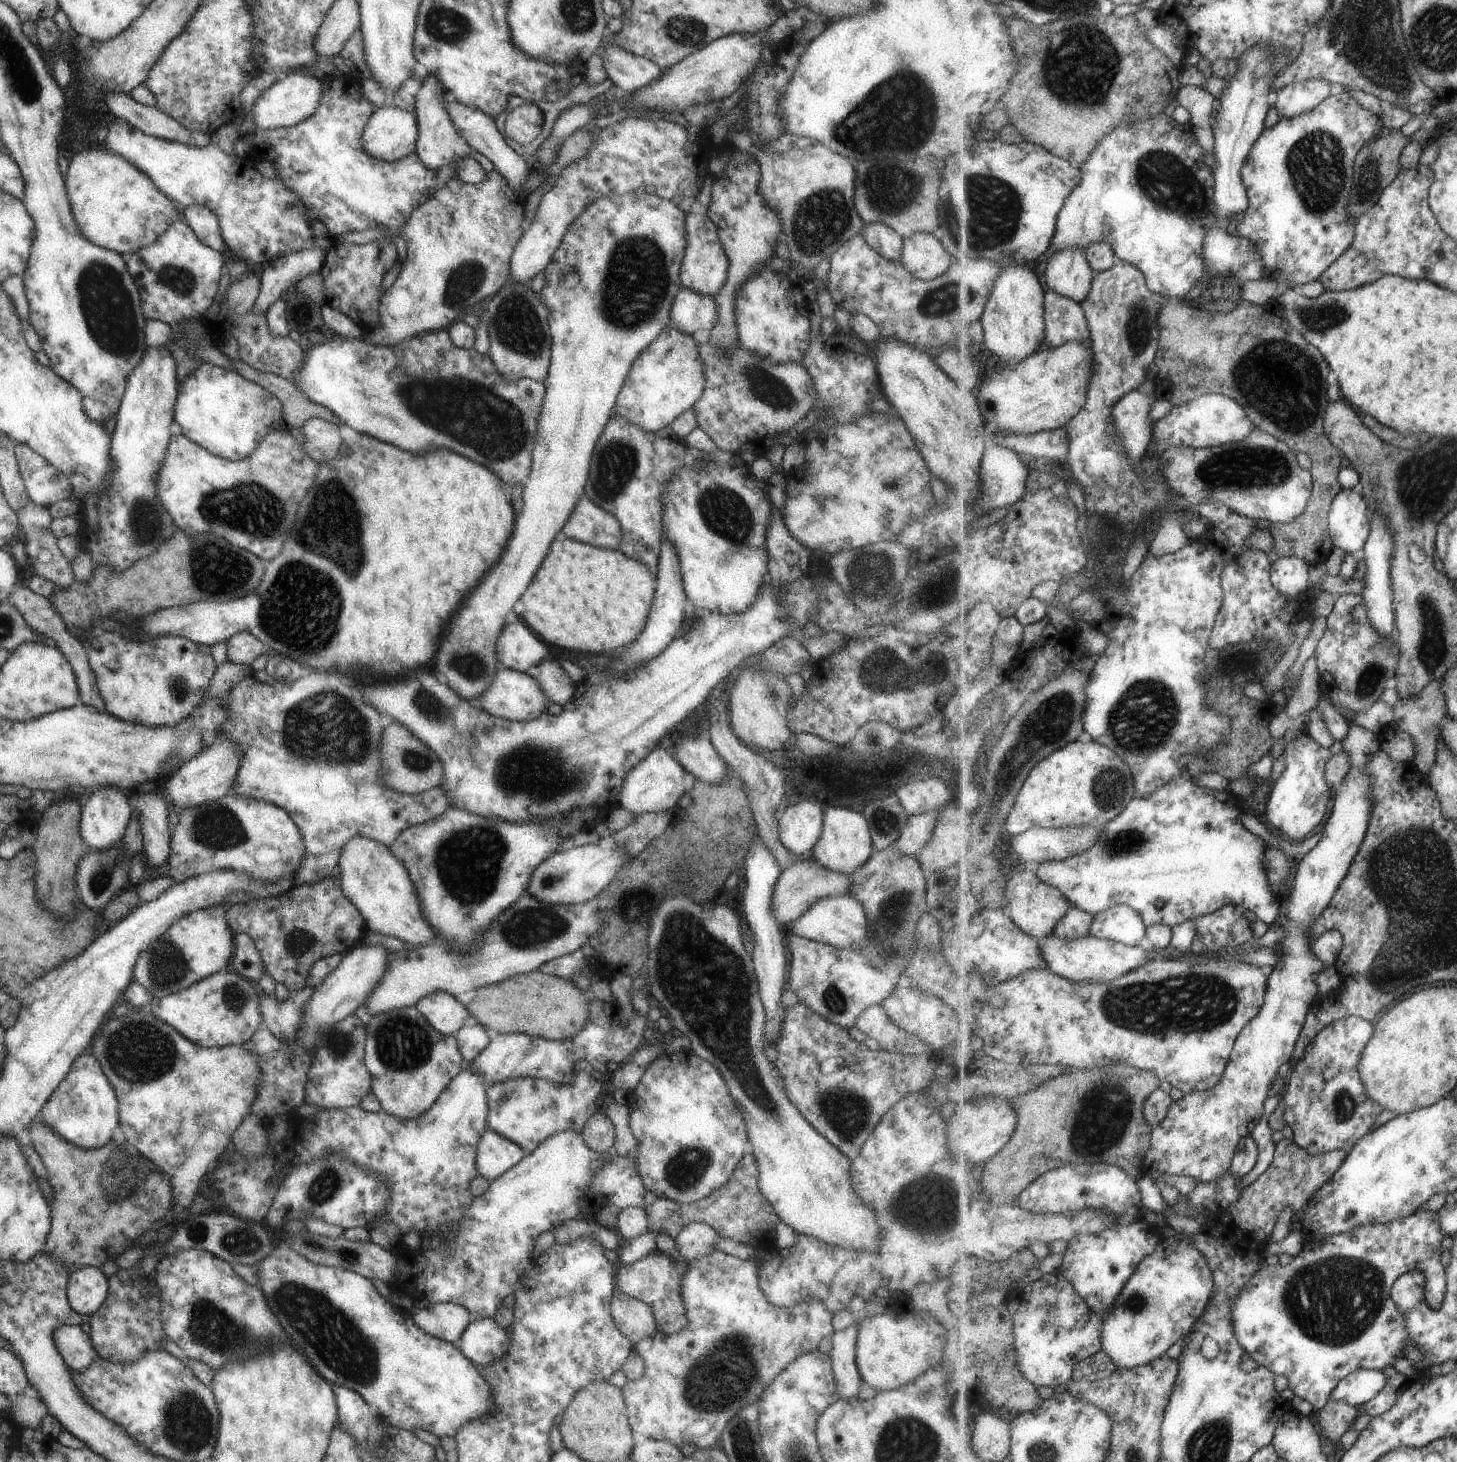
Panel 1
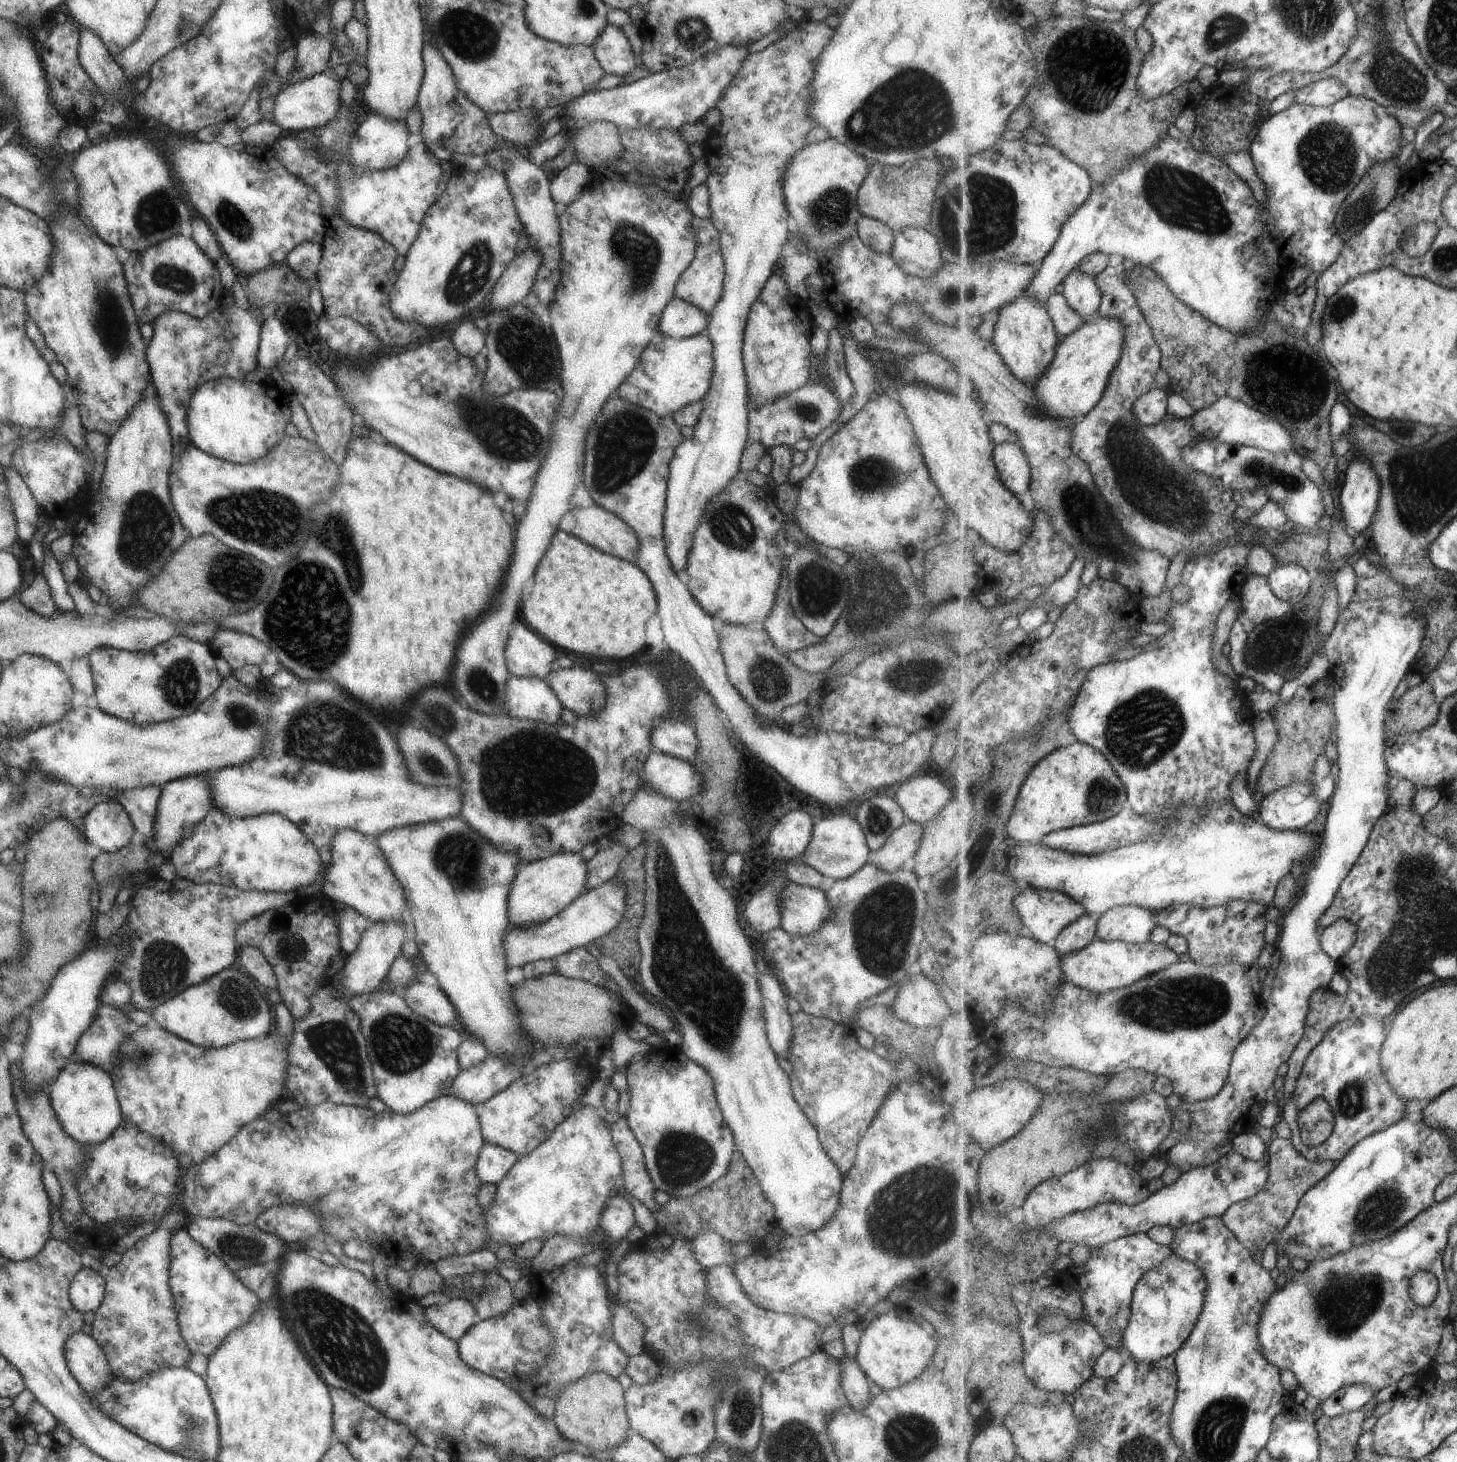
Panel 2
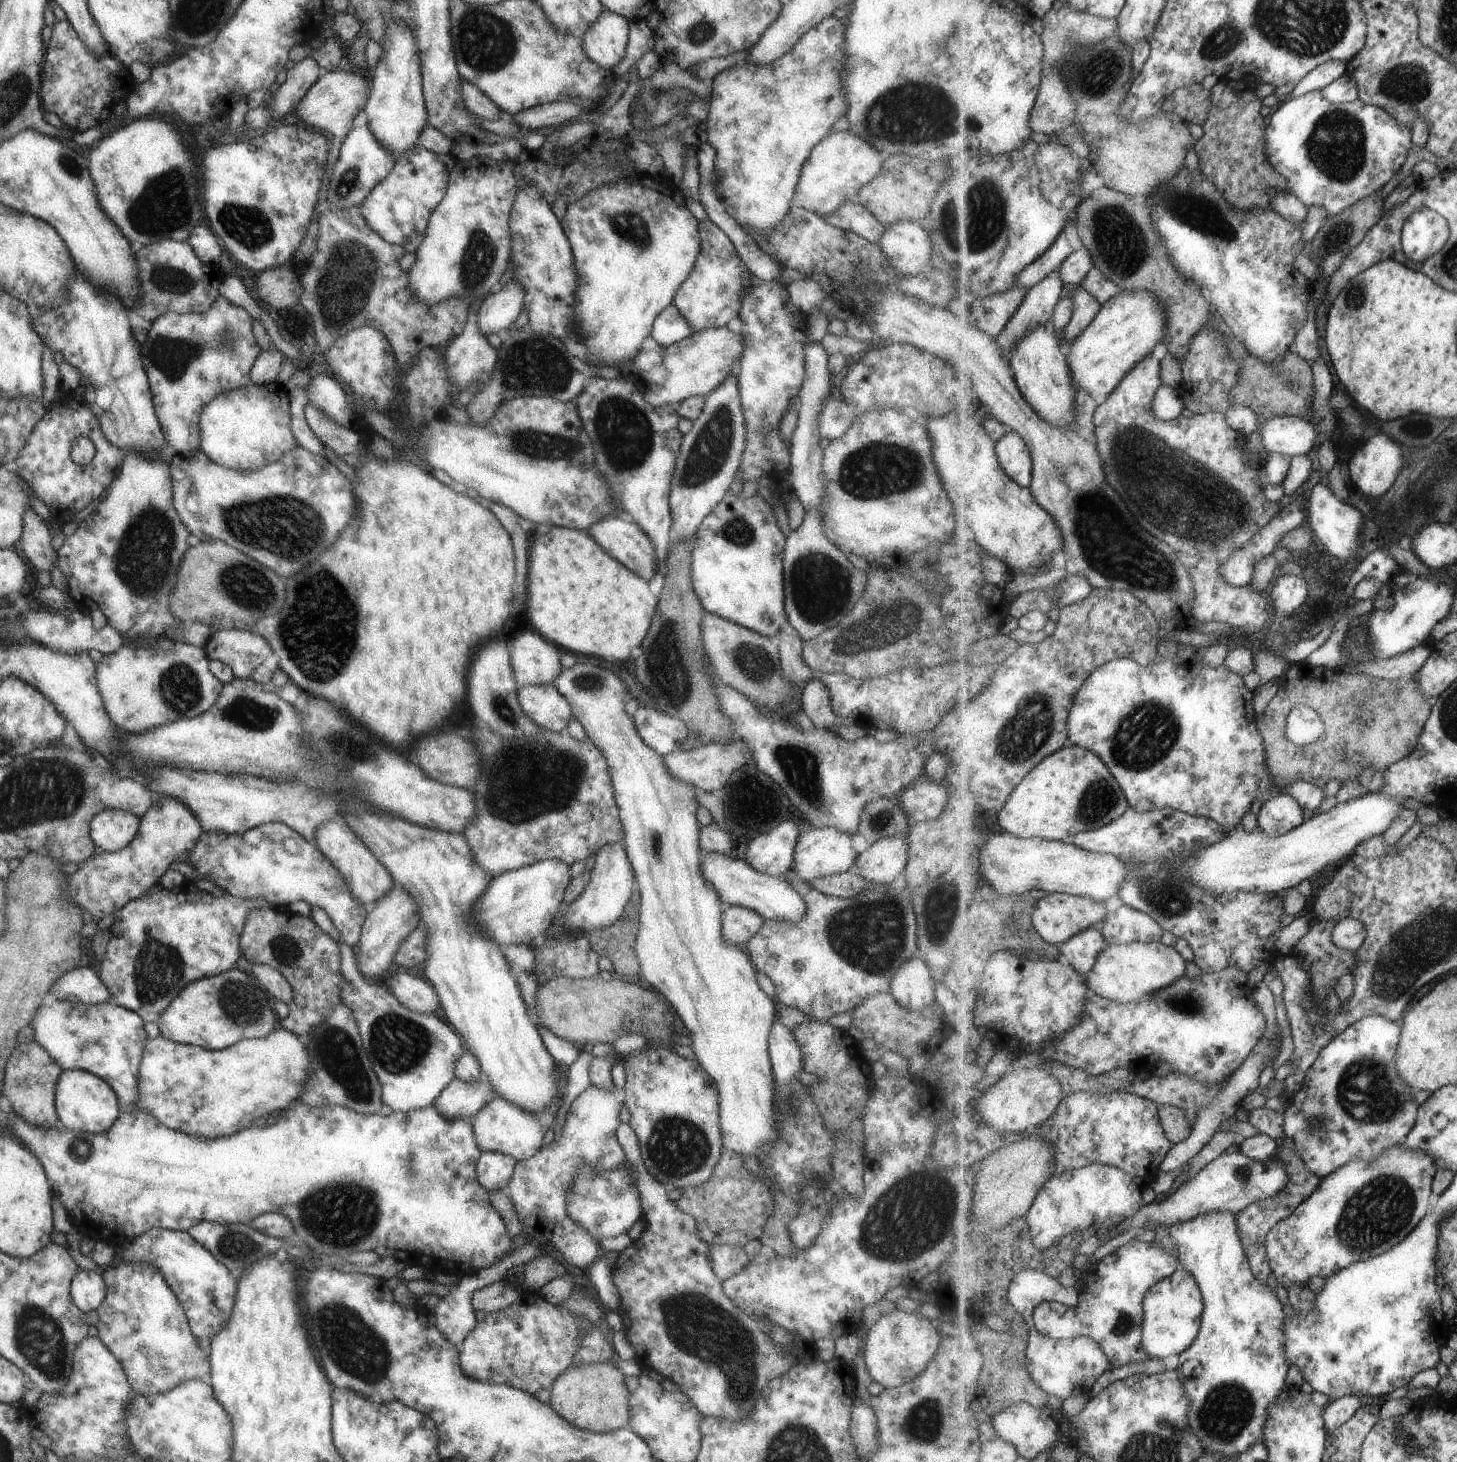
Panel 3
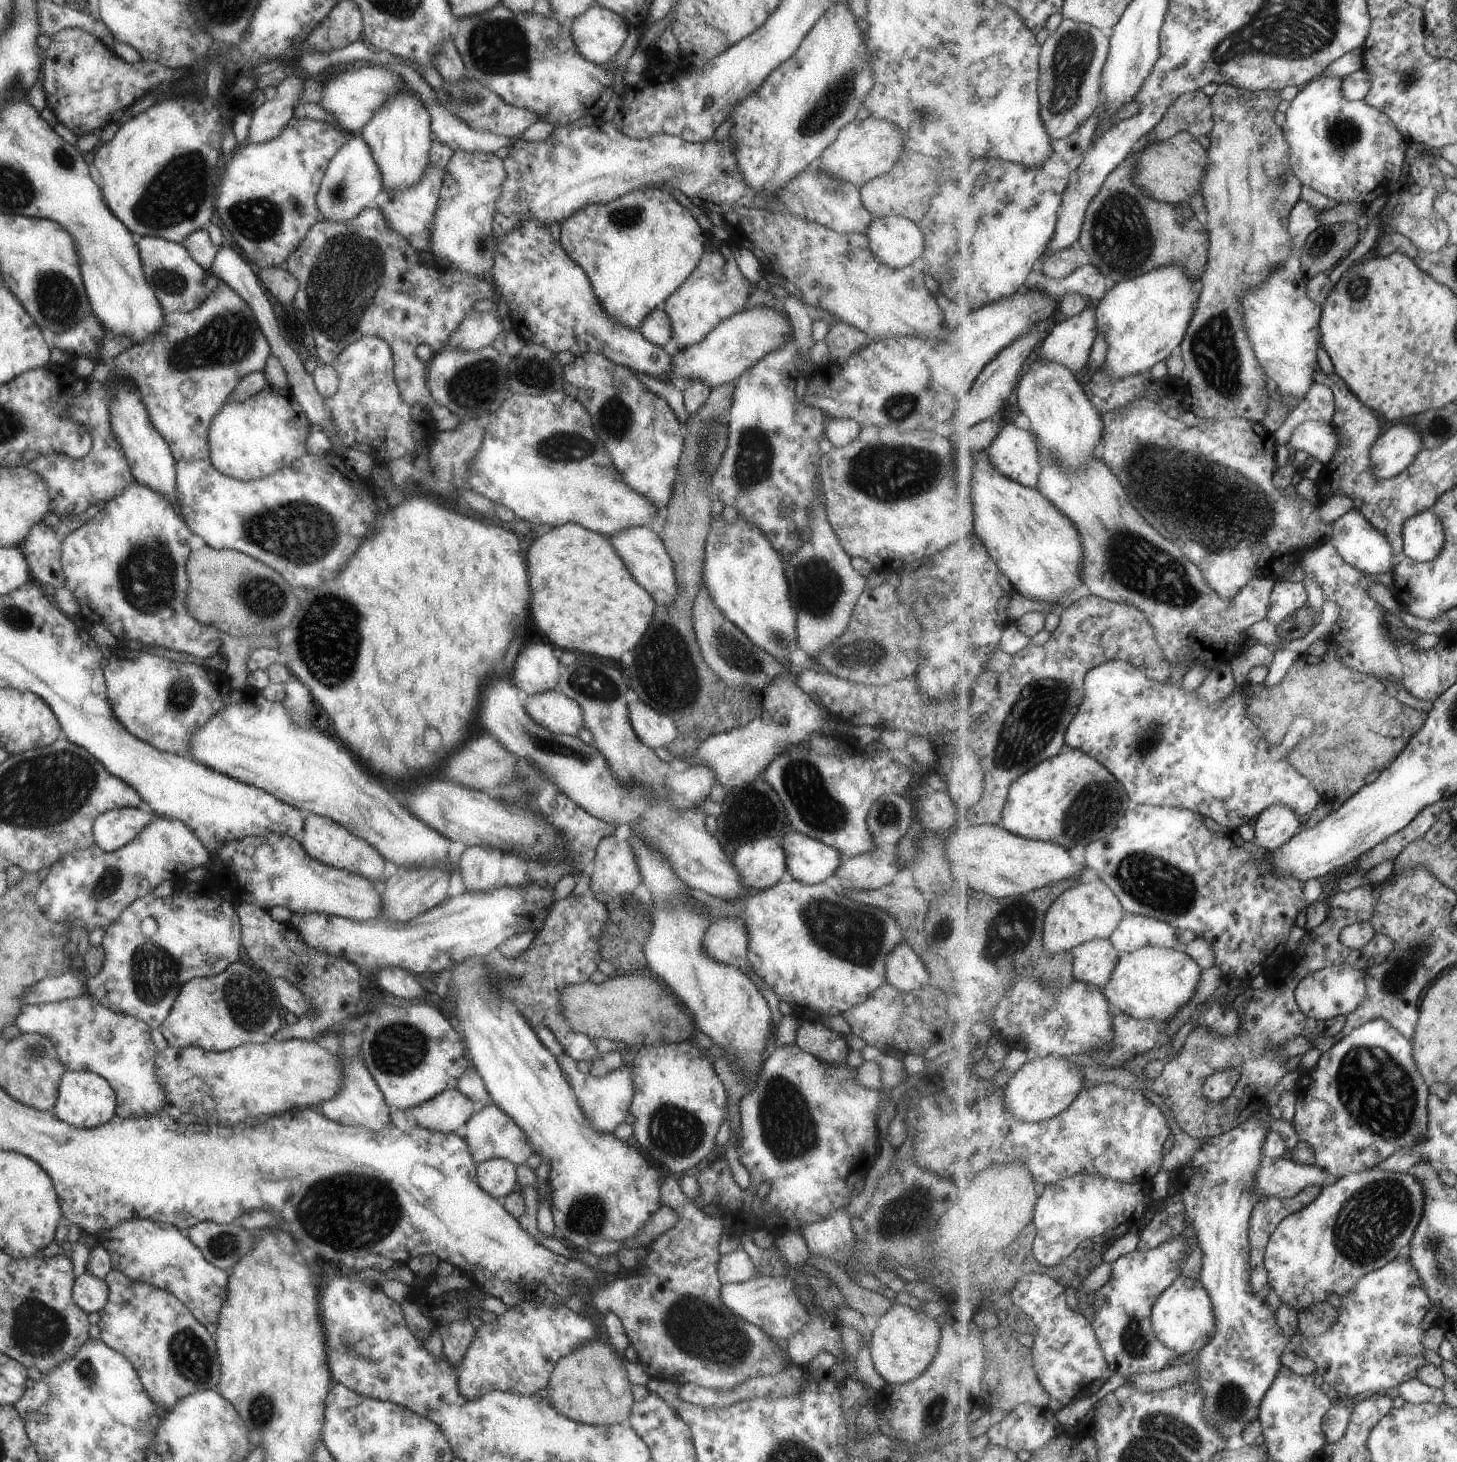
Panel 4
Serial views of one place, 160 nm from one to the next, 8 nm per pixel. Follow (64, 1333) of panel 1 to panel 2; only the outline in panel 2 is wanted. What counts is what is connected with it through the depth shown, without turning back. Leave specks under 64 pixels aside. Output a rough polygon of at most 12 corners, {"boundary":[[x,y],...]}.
{"boundary":[[81,1331],[64,1342],[71,1376],[89,1400],[113,1378]]}

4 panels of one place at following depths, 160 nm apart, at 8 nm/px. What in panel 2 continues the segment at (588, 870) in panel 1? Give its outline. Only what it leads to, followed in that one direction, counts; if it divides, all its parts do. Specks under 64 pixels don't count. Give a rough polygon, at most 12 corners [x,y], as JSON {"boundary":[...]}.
{"boundary":[[560,852],[511,879],[506,917],[533,927],[584,890],[586,862]]}

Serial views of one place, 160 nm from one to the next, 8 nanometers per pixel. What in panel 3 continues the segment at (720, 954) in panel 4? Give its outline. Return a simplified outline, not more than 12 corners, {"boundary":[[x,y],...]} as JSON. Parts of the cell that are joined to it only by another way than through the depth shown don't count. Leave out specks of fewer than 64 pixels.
{"boundary":[[729,905],[721,936],[741,948],[761,928],[763,918]]}

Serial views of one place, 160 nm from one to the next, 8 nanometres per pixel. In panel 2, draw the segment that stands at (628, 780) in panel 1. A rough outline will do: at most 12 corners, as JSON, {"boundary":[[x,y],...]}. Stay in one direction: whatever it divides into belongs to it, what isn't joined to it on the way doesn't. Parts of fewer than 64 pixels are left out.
{"boundary":[[646,756],[641,786],[679,803],[699,798],[690,761]]}

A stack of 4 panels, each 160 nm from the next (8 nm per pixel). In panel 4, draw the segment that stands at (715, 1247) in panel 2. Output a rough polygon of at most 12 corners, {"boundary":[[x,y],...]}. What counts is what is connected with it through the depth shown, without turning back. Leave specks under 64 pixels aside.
{"boundary":[[738,1247],[718,1256],[718,1281],[738,1283],[759,1275]]}

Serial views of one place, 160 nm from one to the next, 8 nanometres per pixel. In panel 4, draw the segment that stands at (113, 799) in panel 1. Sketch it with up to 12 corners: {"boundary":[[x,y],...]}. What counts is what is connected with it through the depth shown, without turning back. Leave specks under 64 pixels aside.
{"boundary":[[143,807],[102,812],[91,825],[94,843],[114,851],[152,819]]}

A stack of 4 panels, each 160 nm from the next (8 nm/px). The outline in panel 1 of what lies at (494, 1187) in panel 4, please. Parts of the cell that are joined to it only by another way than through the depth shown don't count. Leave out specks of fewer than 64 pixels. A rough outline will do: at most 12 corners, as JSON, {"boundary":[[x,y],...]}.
{"boundary":[[486,1128],[476,1144],[479,1177],[492,1181],[527,1153]]}

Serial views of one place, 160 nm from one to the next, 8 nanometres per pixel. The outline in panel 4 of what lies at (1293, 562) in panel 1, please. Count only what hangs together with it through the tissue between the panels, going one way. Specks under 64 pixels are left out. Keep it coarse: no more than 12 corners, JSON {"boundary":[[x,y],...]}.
{"boundary":[[1277,581],[1267,615],[1275,627],[1308,605],[1303,581]]}

